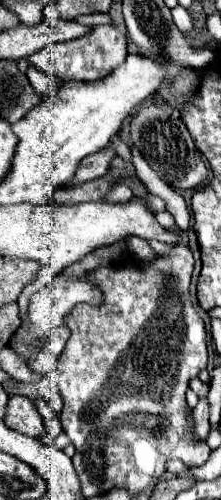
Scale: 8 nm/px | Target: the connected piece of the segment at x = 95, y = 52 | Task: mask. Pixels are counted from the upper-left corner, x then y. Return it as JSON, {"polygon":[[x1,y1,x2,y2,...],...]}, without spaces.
{"polygon":[[95,25,89,35,81,39,71,39,65,43,49,45,35,55,29,55,29,63,47,73,49,77,59,77,61,81,93,81,107,77,113,67,123,63,127,57,127,35,113,25]]}

